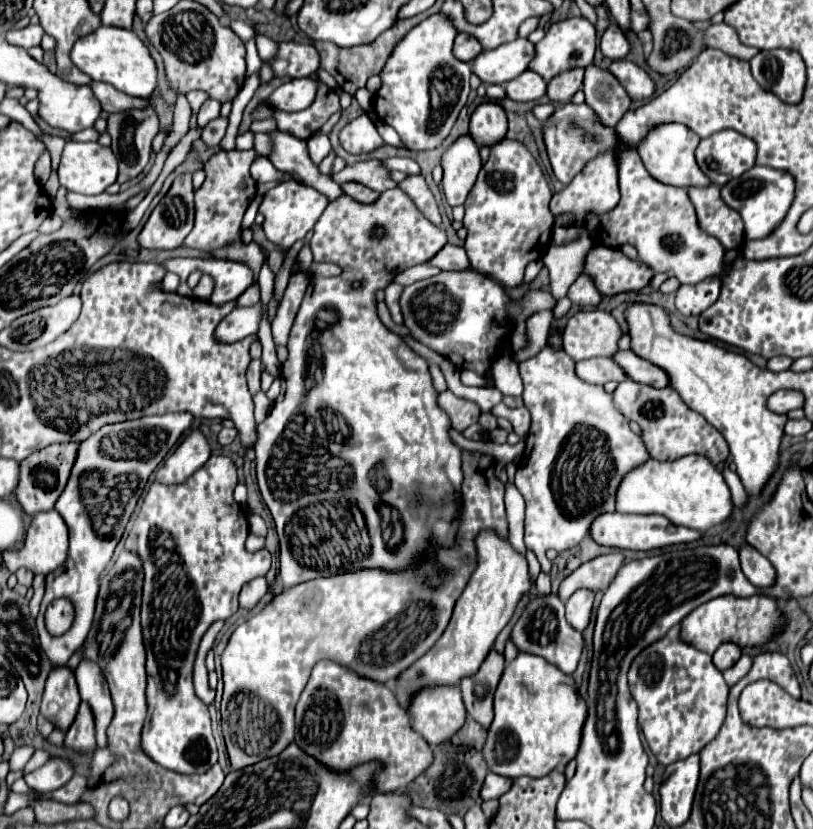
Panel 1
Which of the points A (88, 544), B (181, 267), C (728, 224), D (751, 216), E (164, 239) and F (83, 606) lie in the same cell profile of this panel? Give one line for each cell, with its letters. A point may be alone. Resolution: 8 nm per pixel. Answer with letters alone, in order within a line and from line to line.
A F
B
C
D
E

